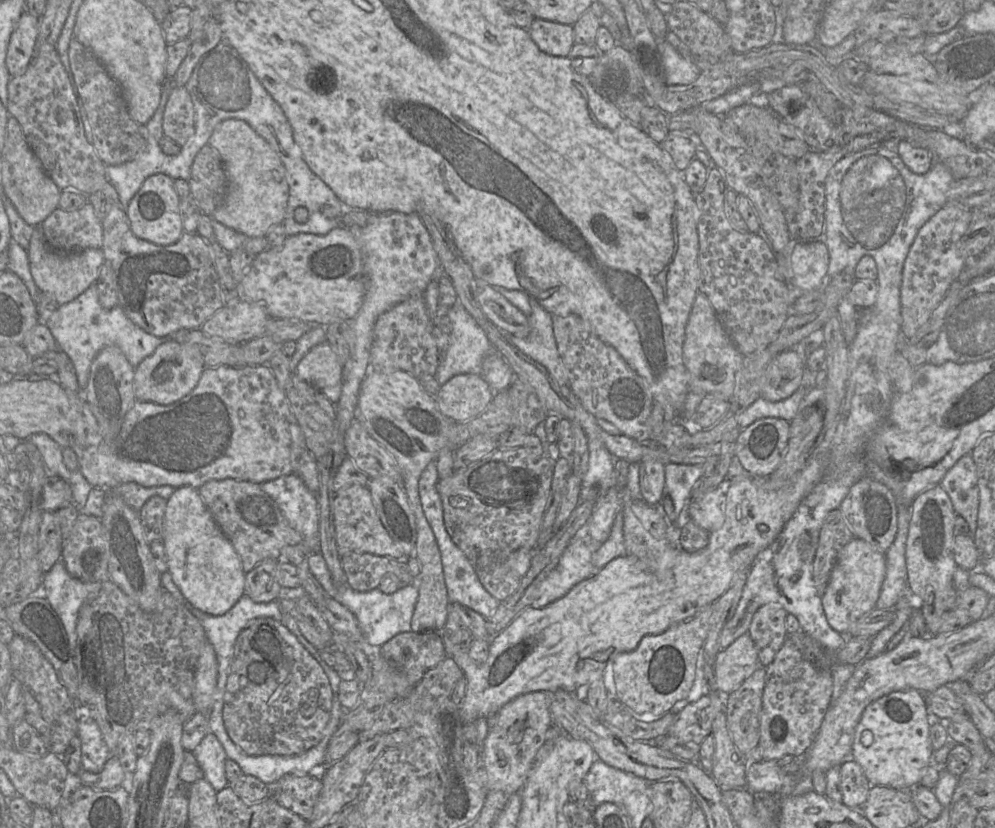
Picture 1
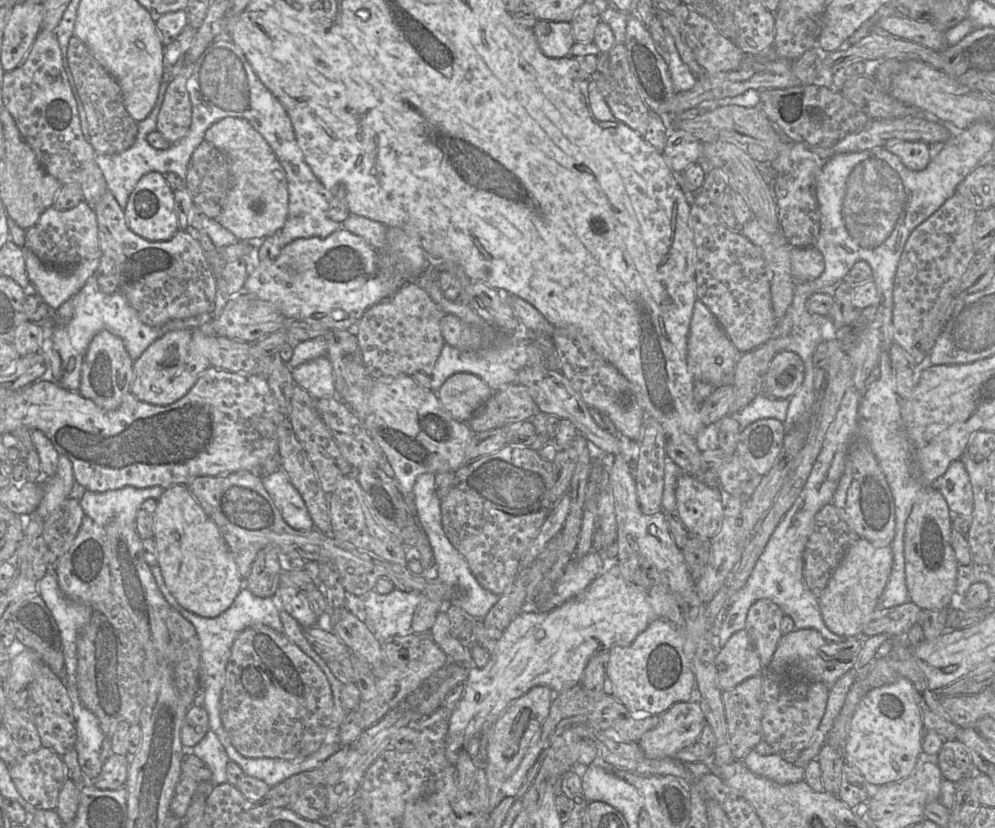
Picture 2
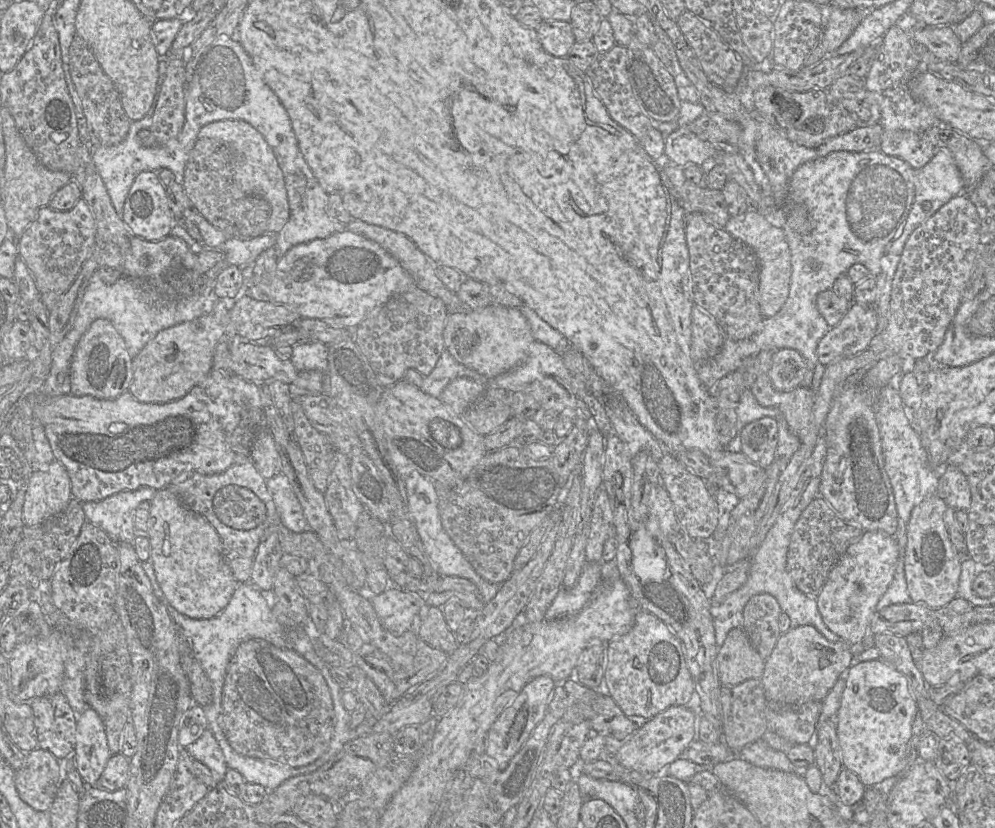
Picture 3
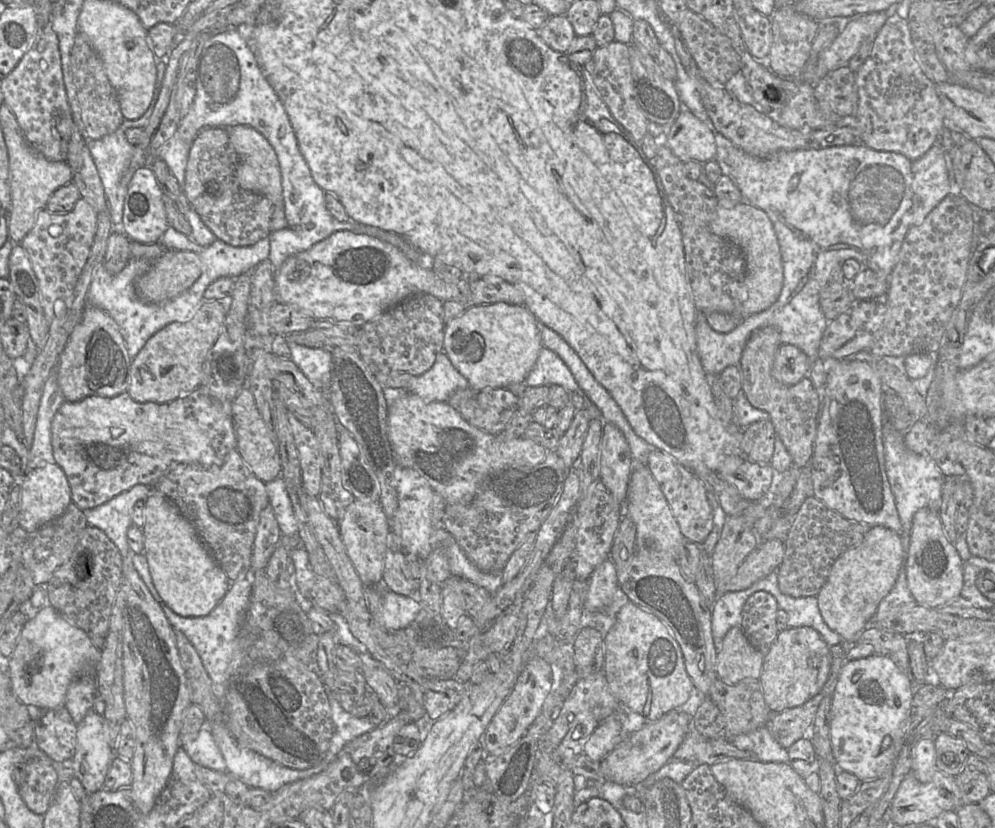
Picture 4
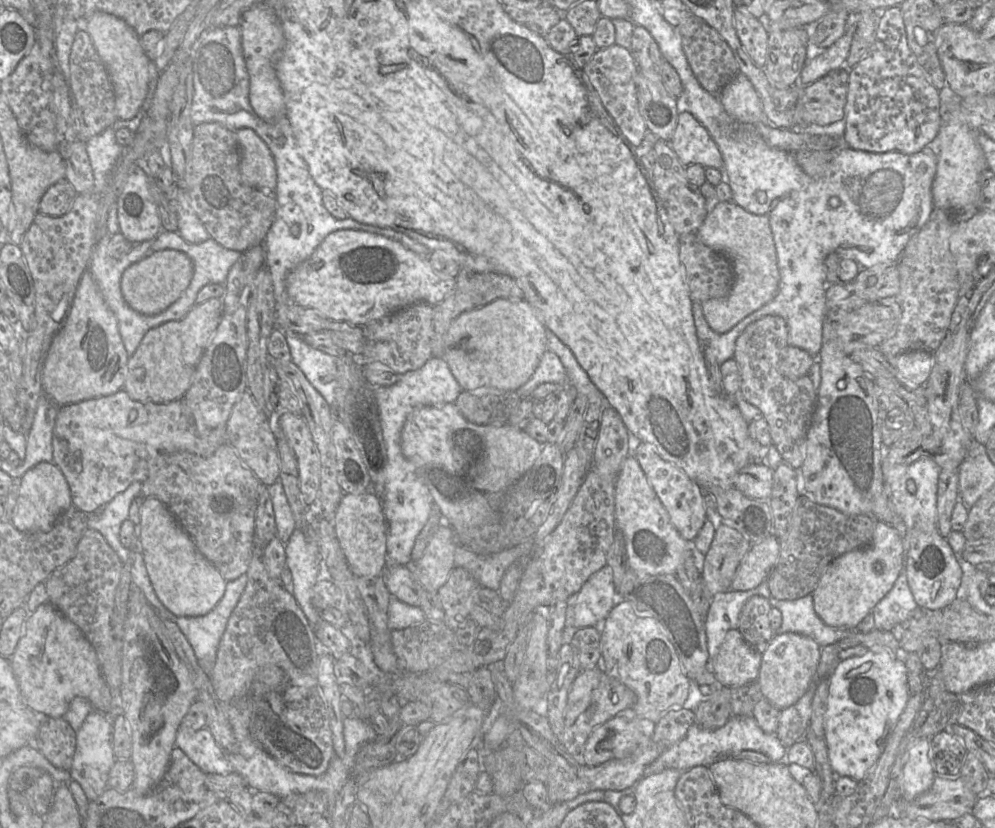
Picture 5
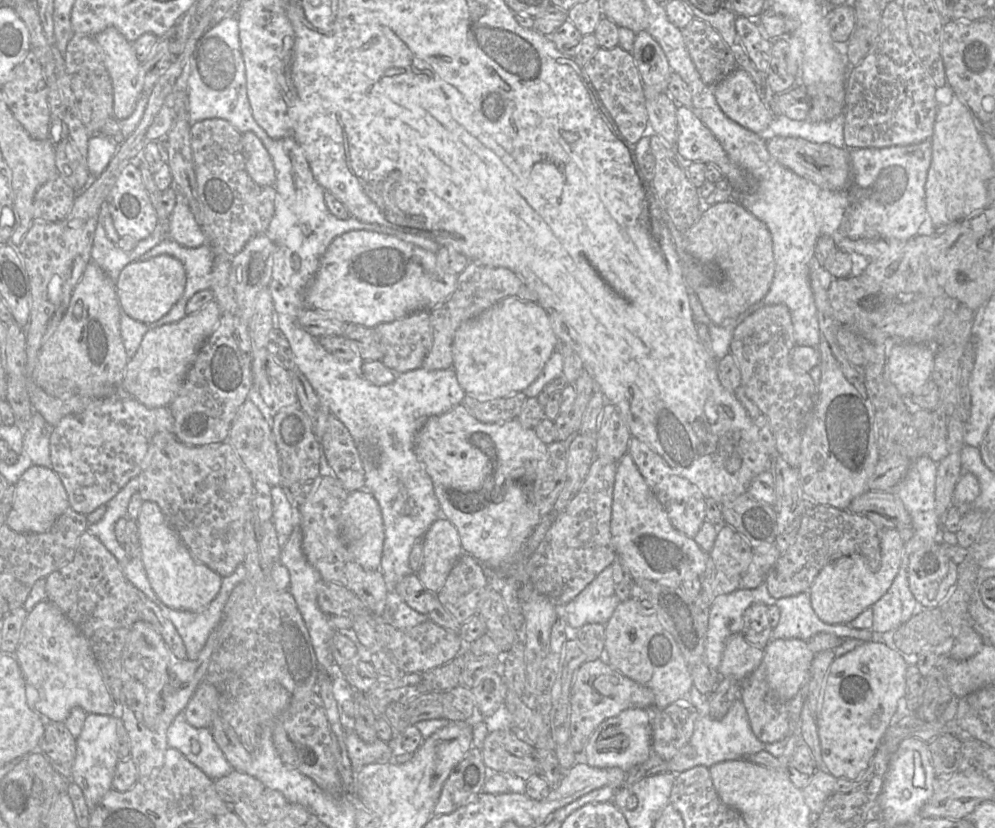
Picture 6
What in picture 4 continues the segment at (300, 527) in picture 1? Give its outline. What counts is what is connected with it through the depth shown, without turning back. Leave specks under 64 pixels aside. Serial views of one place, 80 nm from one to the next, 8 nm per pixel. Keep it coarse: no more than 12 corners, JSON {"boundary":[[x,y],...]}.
{"boundary":[[284,480],[265,483],[282,535],[297,535],[298,524]]}

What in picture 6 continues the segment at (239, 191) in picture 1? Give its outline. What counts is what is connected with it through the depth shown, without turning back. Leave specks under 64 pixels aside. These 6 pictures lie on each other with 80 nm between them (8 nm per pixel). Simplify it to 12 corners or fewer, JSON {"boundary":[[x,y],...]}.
{"boundary":[[241,134],[248,175],[274,186],[275,168],[263,143]]}

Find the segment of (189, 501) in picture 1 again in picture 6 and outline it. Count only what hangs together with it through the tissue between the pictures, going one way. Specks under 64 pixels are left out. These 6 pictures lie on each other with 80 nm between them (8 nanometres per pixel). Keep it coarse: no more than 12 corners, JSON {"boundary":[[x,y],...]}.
{"boundary":[[156,503],[137,525],[159,599],[195,612],[222,577],[193,558]]}

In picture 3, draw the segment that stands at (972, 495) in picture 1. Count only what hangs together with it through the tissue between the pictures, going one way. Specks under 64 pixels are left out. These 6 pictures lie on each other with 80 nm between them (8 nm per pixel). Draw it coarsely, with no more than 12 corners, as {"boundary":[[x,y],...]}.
{"boundary":[[957,467],[940,470],[937,494],[968,512],[970,485]]}

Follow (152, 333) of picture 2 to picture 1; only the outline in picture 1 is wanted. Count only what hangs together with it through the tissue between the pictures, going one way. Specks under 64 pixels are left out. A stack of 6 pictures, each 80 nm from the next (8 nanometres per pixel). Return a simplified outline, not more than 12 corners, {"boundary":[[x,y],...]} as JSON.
{"boundary":[[93,283],[41,321],[83,397],[91,364],[117,346],[136,368],[169,337],[104,309]]}

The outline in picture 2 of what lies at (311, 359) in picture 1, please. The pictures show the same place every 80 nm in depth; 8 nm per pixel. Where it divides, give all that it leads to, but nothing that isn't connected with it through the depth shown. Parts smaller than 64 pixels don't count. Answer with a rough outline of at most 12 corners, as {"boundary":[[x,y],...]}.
{"boundary":[[327,355],[292,369],[296,385],[314,398],[336,397]]}

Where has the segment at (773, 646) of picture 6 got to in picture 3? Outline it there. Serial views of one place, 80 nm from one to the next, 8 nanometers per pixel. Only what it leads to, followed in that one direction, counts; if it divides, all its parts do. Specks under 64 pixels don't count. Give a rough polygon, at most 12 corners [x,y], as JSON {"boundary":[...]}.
{"boundary":[[814,626],[781,633],[760,681],[773,706],[822,702],[855,661]]}

